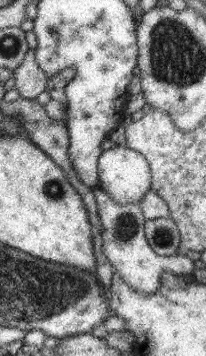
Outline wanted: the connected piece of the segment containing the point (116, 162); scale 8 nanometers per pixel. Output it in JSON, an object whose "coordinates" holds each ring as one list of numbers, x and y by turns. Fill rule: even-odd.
{"coordinates":[[115,145,108,150,104,150,102,157,98,160,99,182,101,183,97,188,109,193,117,203,121,204,139,204,141,198,150,190,152,183,150,164,146,158,136,150,131,150,127,145]]}

